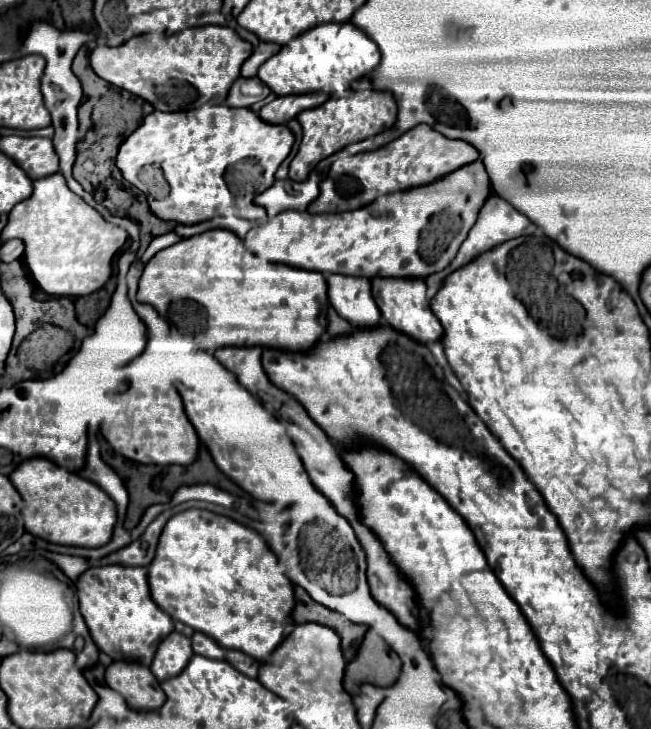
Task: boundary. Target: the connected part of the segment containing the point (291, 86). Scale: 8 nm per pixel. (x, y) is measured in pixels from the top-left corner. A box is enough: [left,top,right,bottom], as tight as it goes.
[257,22,379,96]

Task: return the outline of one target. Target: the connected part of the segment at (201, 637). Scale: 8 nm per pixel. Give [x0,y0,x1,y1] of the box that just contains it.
[191,632,225,660]

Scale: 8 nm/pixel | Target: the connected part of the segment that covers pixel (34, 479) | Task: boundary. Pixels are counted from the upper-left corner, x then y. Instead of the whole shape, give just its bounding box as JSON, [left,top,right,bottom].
[9,458,117,548]

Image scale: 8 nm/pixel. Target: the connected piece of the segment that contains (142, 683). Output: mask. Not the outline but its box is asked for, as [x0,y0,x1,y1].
[105,662,165,710]

